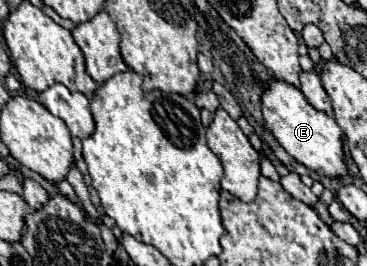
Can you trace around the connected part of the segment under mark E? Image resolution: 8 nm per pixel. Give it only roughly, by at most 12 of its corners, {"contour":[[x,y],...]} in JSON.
{"contour":[[294,84],[260,96],[268,130],[294,160],[346,174],[342,128]]}

